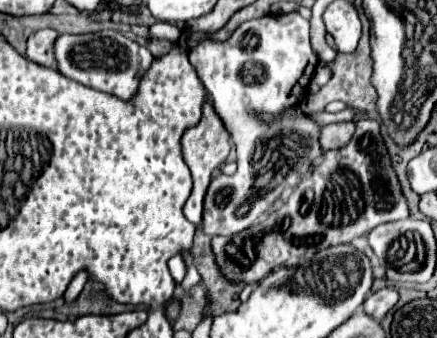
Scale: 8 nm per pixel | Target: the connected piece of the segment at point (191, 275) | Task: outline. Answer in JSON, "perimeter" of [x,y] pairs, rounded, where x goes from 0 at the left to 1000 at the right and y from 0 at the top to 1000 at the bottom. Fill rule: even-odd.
{"perimeter":[[[430,775],[430,781],[426,781],[426,811],[421,811],[416,846],[421,846],[421,852],[439,852],[439,846],[453,840],[453,834],[458,834],[458,817],[453,817],[453,805],[449,805],[449,787],[444,787],[444,775]]]}

